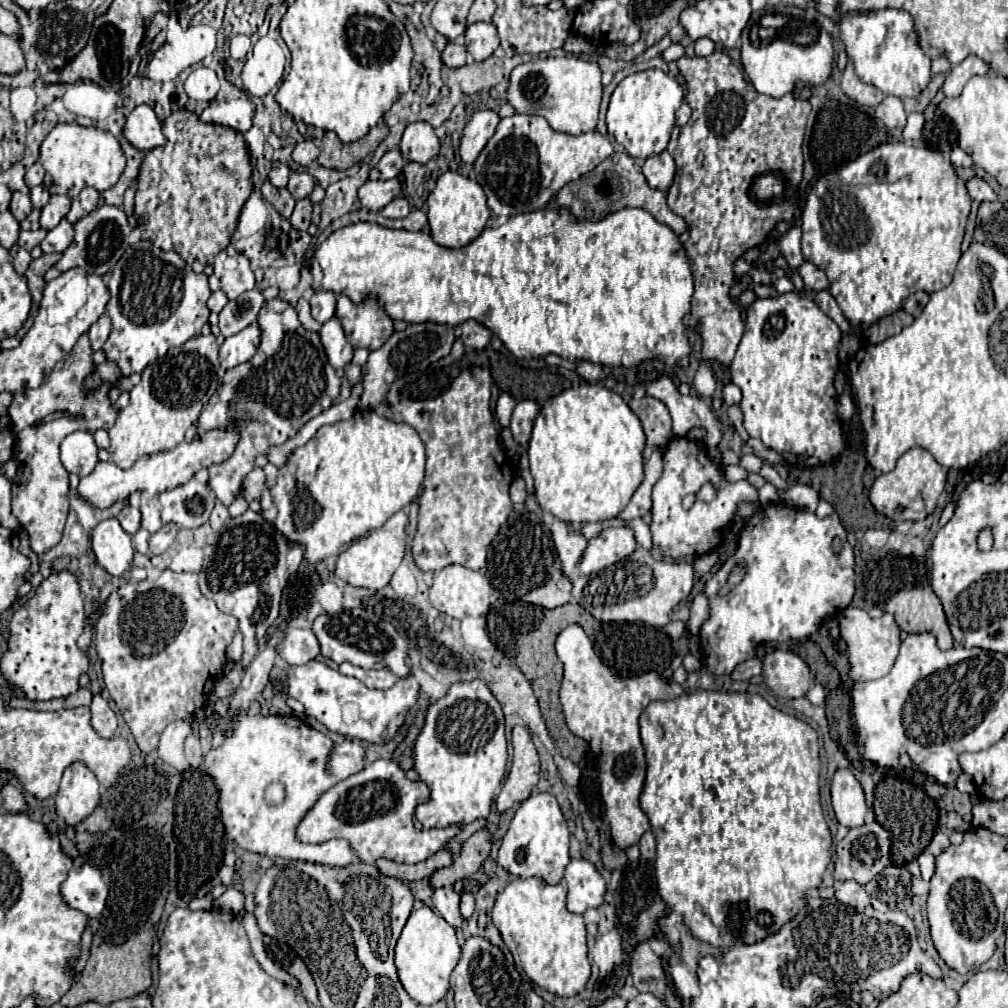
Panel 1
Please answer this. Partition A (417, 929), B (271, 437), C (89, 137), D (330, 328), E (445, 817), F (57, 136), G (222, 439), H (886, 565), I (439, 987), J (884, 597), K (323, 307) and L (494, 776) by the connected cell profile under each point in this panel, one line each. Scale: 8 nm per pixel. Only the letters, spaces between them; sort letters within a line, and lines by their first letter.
A I
B
C F
D
E L
G
H J
K

